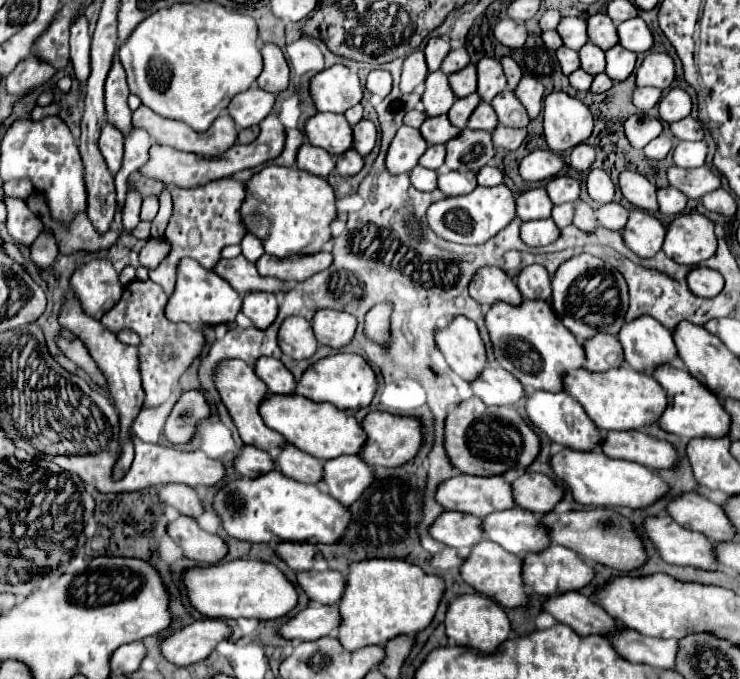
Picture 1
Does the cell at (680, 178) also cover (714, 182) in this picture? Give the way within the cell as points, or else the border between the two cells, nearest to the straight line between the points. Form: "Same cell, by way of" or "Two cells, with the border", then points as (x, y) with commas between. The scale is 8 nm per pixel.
Same cell, by way of (697, 181)

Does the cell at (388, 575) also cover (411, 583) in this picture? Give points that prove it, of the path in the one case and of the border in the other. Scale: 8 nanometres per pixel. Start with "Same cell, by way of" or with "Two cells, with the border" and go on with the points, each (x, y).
Same cell, by way of (400, 577)

